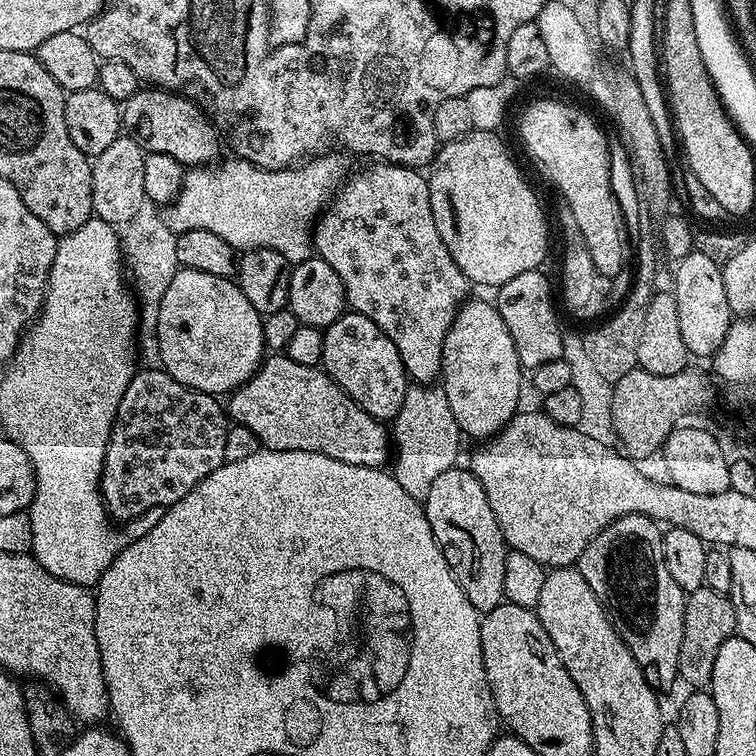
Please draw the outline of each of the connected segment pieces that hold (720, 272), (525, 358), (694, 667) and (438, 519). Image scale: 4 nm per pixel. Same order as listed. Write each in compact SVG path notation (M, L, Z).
M692 251L686 258L675 261L676 289L674 295L678 302L678 323L682 333L682 342L686 342L689 357L705 356L711 358L726 342L726 334L734 319L730 302L726 302L726 282L724 269L706 258L706 254Z
M526 270L526 274L518 274L518 278L510 278L510 282L501 284L495 293L494 303L498 314L502 314L502 322L506 322L506 330L510 330L510 338L514 338L514 350L518 350L521 369L531 370L546 362L561 359L564 353L564 336L560 333L560 320L556 317L556 308L552 305L554 288L548 285L543 271Z
M699 588L687 593L684 601L684 625L682 626L682 650L678 650L679 679L685 680L692 690L704 690L711 685L714 674L714 658L718 658L718 650L722 650L722 642L726 642L736 631L736 615L734 606L728 596L718 594L718 590Z
M457 466L446 470L446 474L441 474L430 485L430 494L426 494L423 506L430 530L458 586L462 586L466 598L470 598L470 606L483 614L505 603L502 581L506 575L506 558L510 549L504 543L500 523L498 518L494 518L494 510L490 510L490 502L486 502L482 482L478 482L467 467Z

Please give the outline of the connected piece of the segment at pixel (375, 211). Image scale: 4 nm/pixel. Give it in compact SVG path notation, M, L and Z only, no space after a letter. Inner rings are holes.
M387 162L369 164L372 165L362 169L357 176L352 174L345 179L340 191L336 193L334 199L315 221L314 252L320 259L330 262L330 266L334 266L334 270L338 270L338 278L342 278L342 286L348 299L347 307L351 311L373 320L384 331L386 338L390 338L390 342L394 342L394 346L398 346L400 357L404 363L404 371L407 372L409 381L431 385L440 375L440 359L450 326L456 315L460 313L461 304L469 299L470 282L466 278L466 274L462 274L462 270L458 270L458 262L454 262L454 258L450 258L450 250L446 250L446 242L442 242L442 234L438 234L438 226L434 226L434 210L430 210L430 186L427 175L423 171L407 168L401 164Z

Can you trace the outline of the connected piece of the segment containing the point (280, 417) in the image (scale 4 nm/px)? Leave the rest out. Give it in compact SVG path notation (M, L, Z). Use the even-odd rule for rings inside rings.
M272 354L261 363L259 370L235 392L231 393L226 400L226 411L230 417L232 424L241 424L246 426L246 430L254 430L254 434L259 438L261 445L265 448L273 448L274 450L306 450L307 452L317 452L318 454L326 454L330 458L334 458L338 462L350 462L350 466L370 466L371 468L384 468L387 460L390 460L390 432L381 421L374 419L370 414L366 414L366 410L362 410L362 406L358 406L358 402L354 402L345 394L334 381L332 381L327 372L319 367L311 368L310 366L302 366L298 362L294 362L286 354Z

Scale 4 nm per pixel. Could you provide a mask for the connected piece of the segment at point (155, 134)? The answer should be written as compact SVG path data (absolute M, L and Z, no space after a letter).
M141 88L132 96L128 107L121 113L121 123L140 142L145 153L168 154L185 166L206 166L218 158L221 144L219 132L199 107L180 93Z

